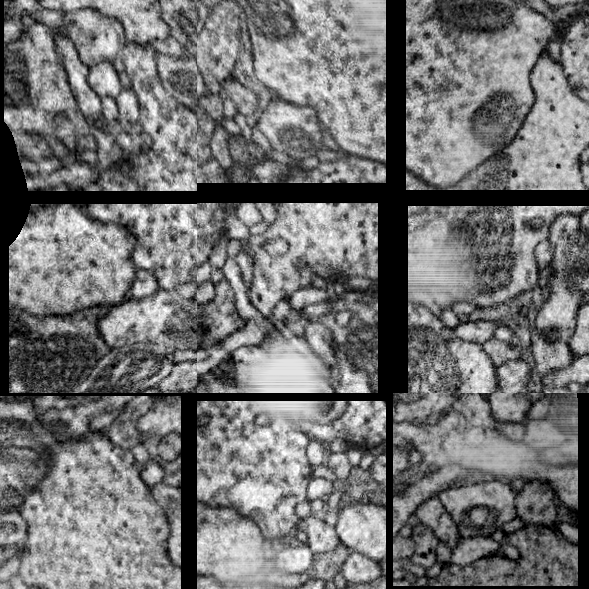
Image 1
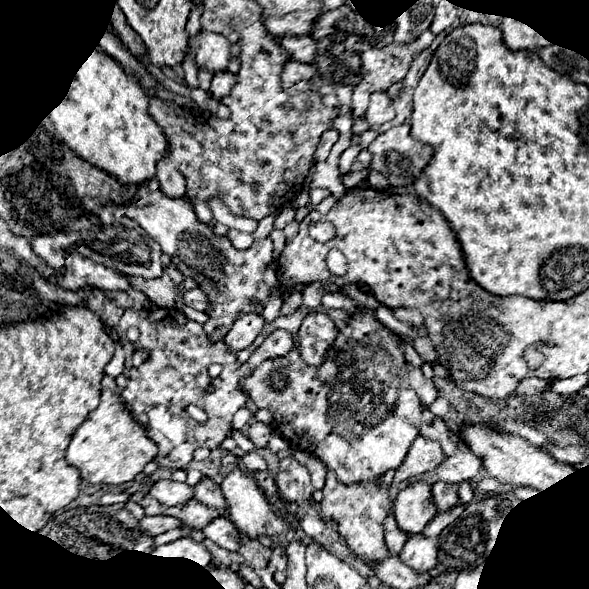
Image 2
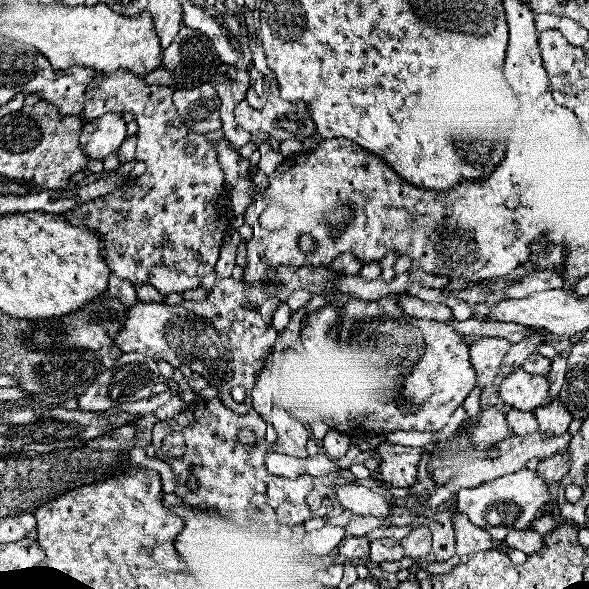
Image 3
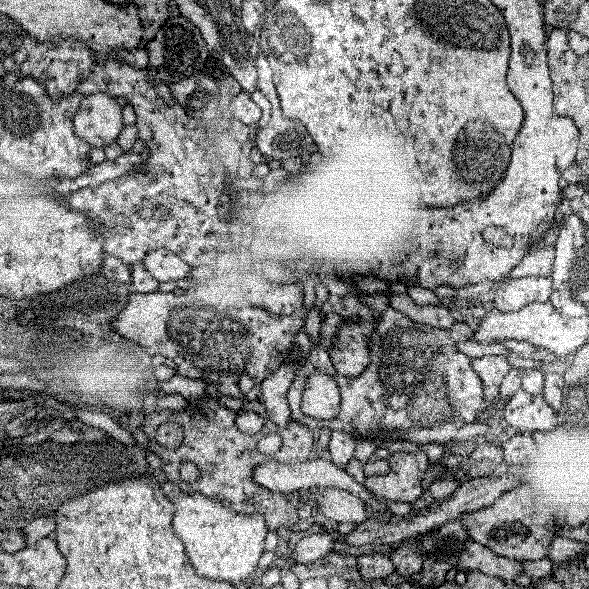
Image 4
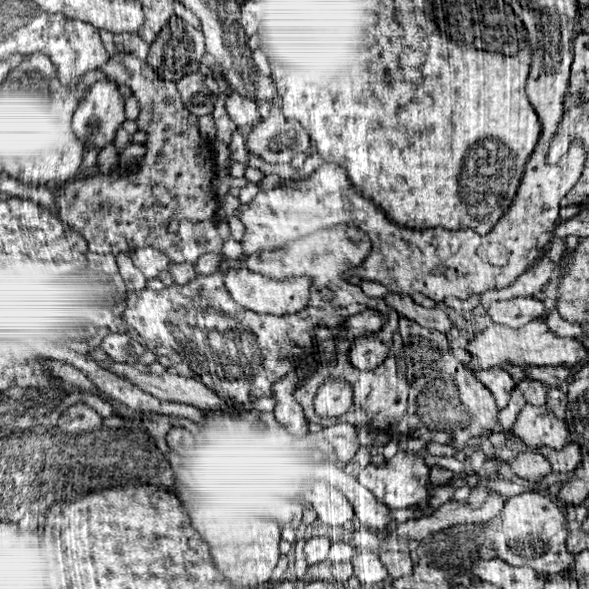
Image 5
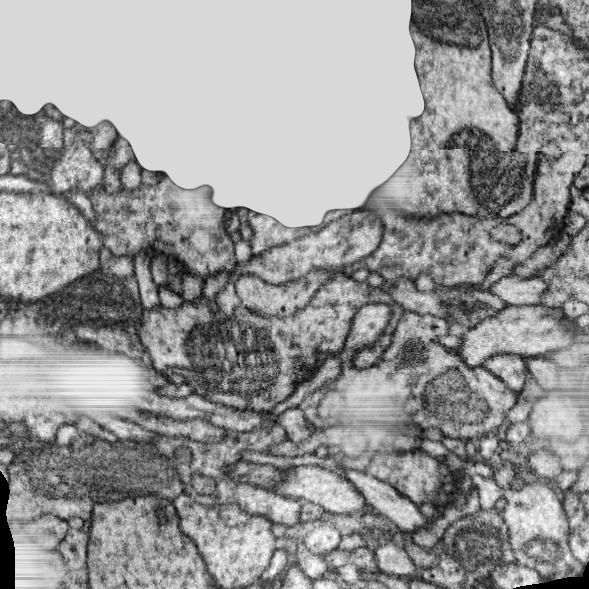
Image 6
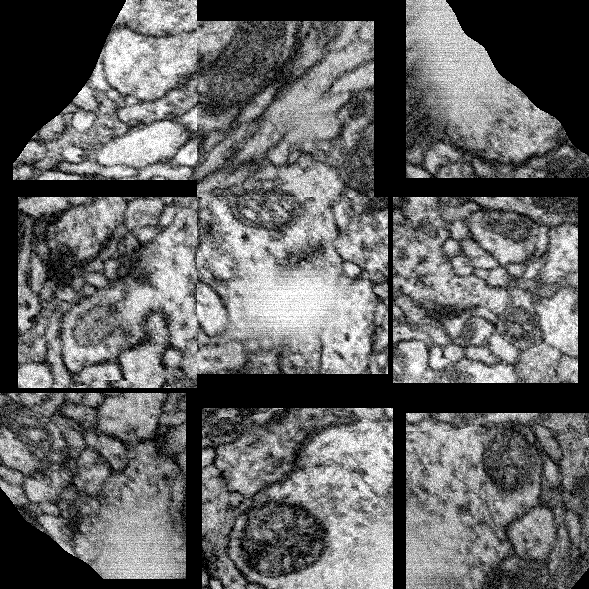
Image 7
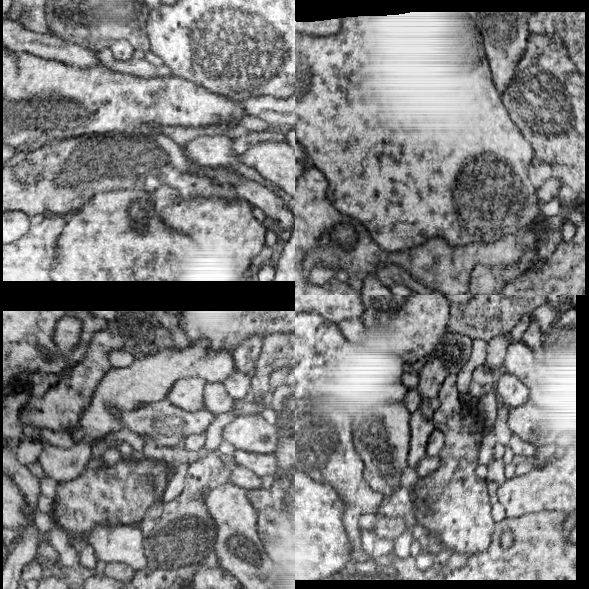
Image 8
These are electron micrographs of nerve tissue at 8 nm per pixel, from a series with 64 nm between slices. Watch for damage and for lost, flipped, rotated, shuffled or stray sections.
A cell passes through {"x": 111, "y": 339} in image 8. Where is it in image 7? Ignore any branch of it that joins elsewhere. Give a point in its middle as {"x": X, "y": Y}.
{"x": 94, "y": 329}

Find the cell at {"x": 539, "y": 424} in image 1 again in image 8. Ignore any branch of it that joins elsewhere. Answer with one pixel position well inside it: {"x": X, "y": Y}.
{"x": 265, "y": 465}

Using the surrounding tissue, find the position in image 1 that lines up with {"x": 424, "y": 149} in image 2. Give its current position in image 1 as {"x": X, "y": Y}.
{"x": 300, "y": 111}

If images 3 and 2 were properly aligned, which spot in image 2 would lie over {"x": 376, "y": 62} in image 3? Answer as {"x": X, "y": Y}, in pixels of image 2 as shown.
{"x": 519, "y": 160}

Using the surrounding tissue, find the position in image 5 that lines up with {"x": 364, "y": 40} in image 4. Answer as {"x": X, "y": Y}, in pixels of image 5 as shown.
{"x": 369, "y": 30}

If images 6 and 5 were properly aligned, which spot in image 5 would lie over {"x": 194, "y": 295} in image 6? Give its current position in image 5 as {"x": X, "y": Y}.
{"x": 178, "y": 281}

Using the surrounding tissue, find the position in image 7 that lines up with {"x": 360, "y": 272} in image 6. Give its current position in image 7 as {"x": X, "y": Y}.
{"x": 265, "y": 339}

